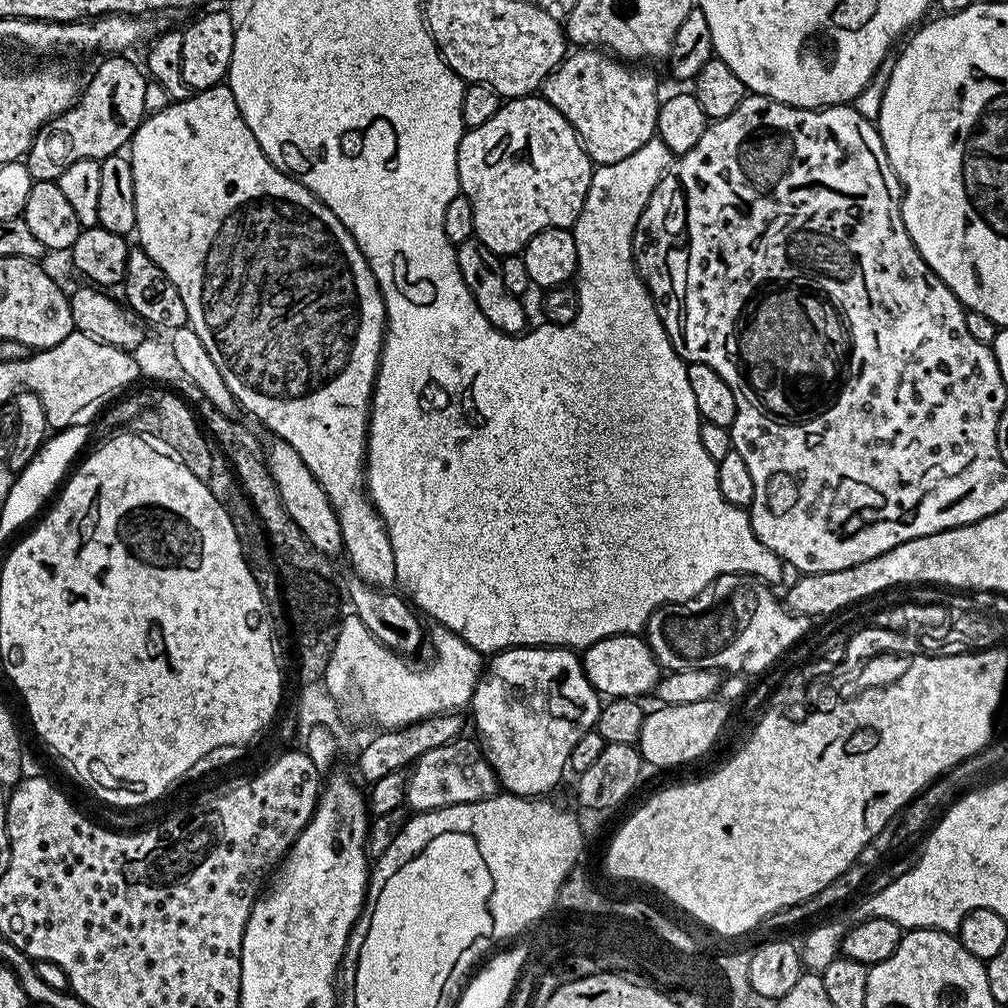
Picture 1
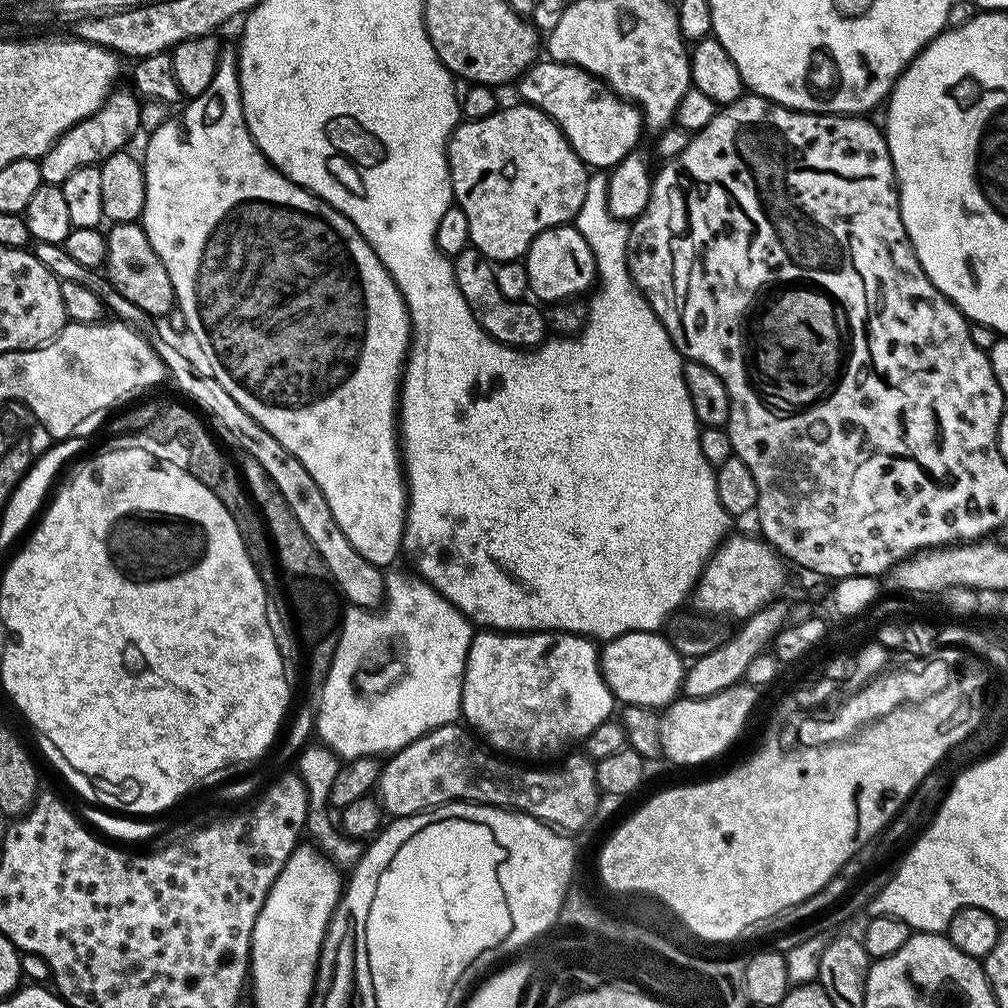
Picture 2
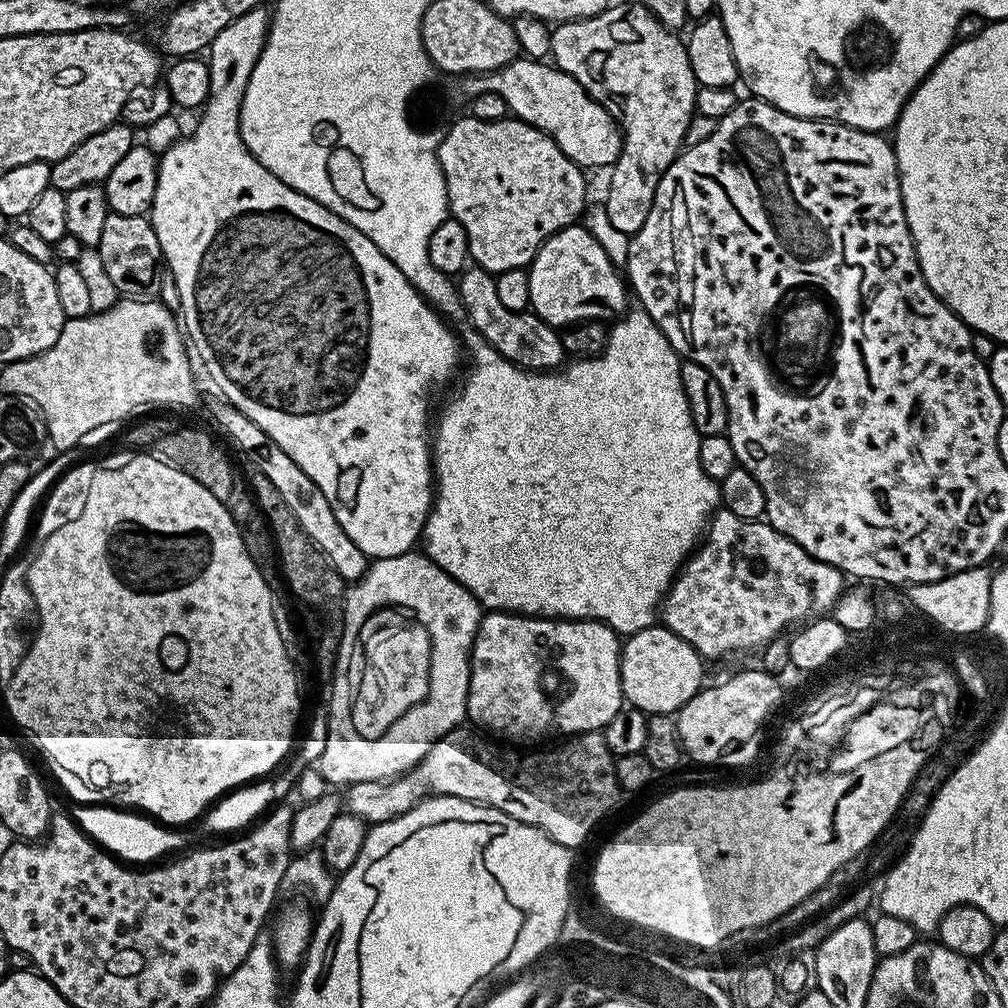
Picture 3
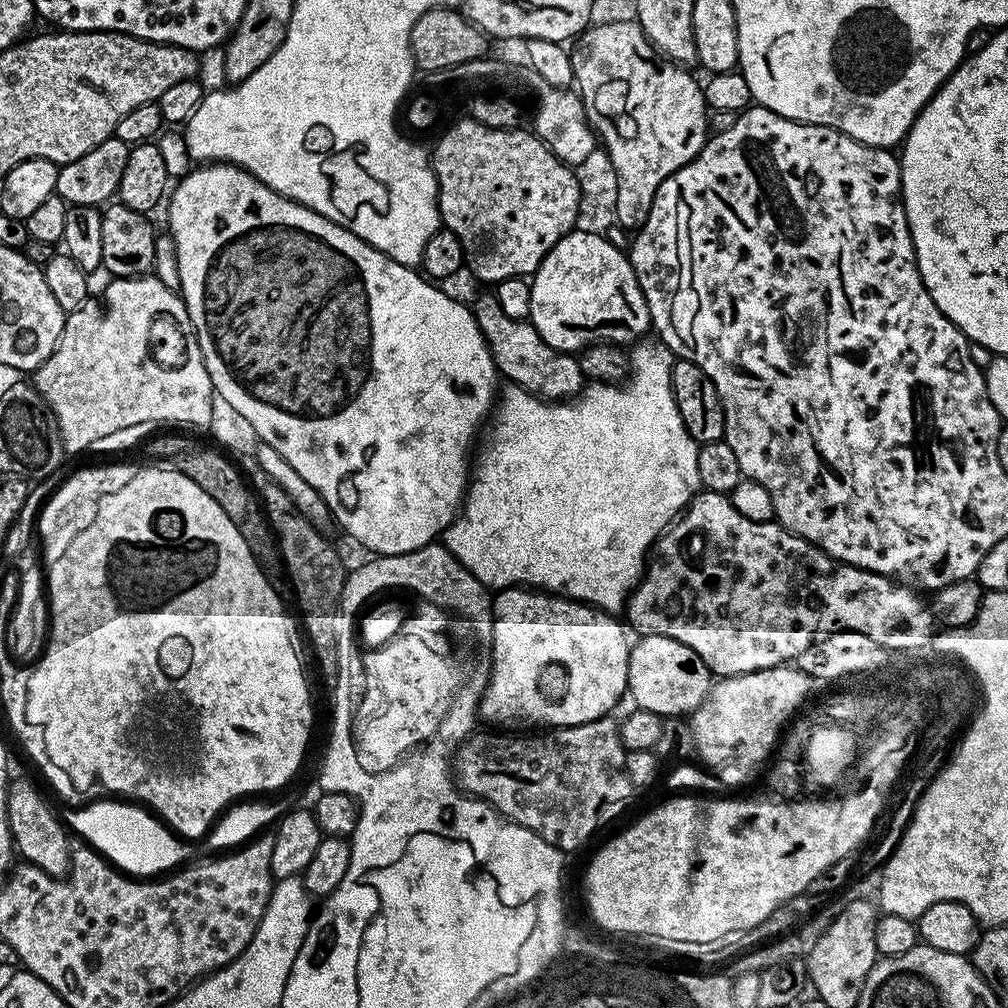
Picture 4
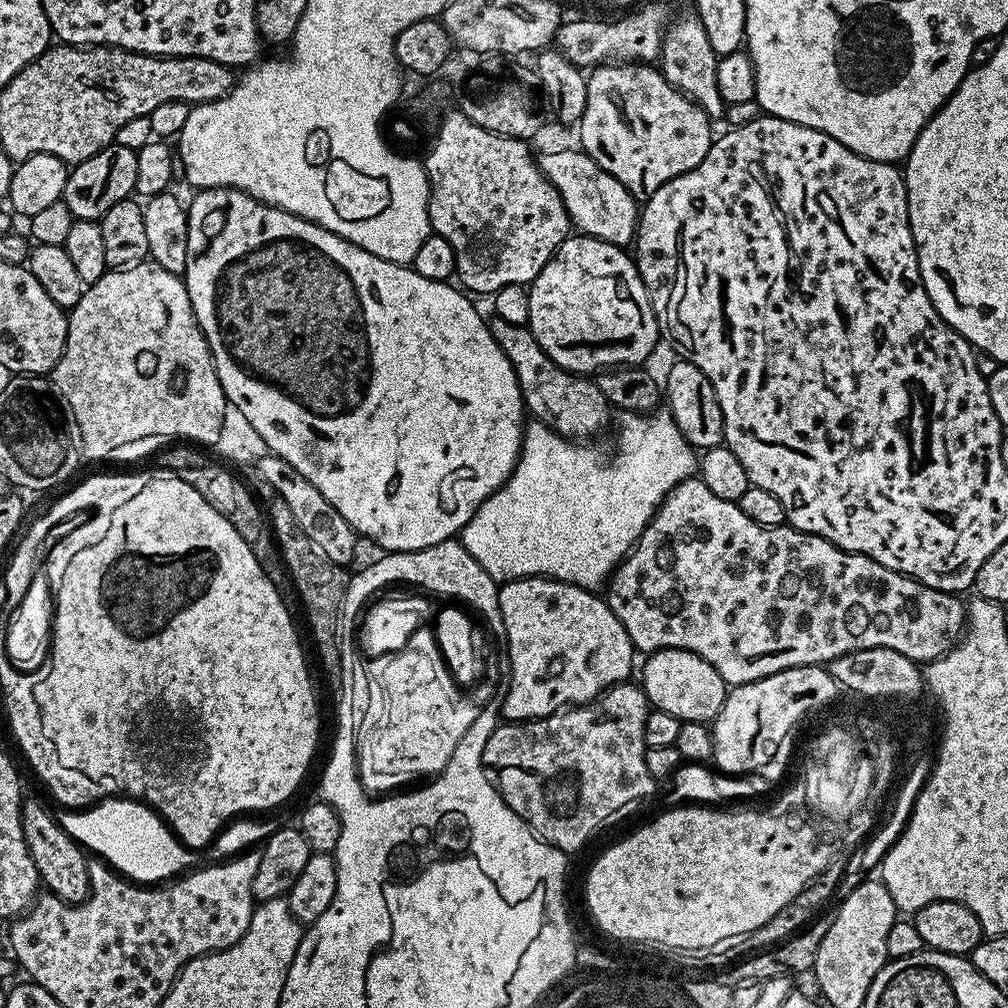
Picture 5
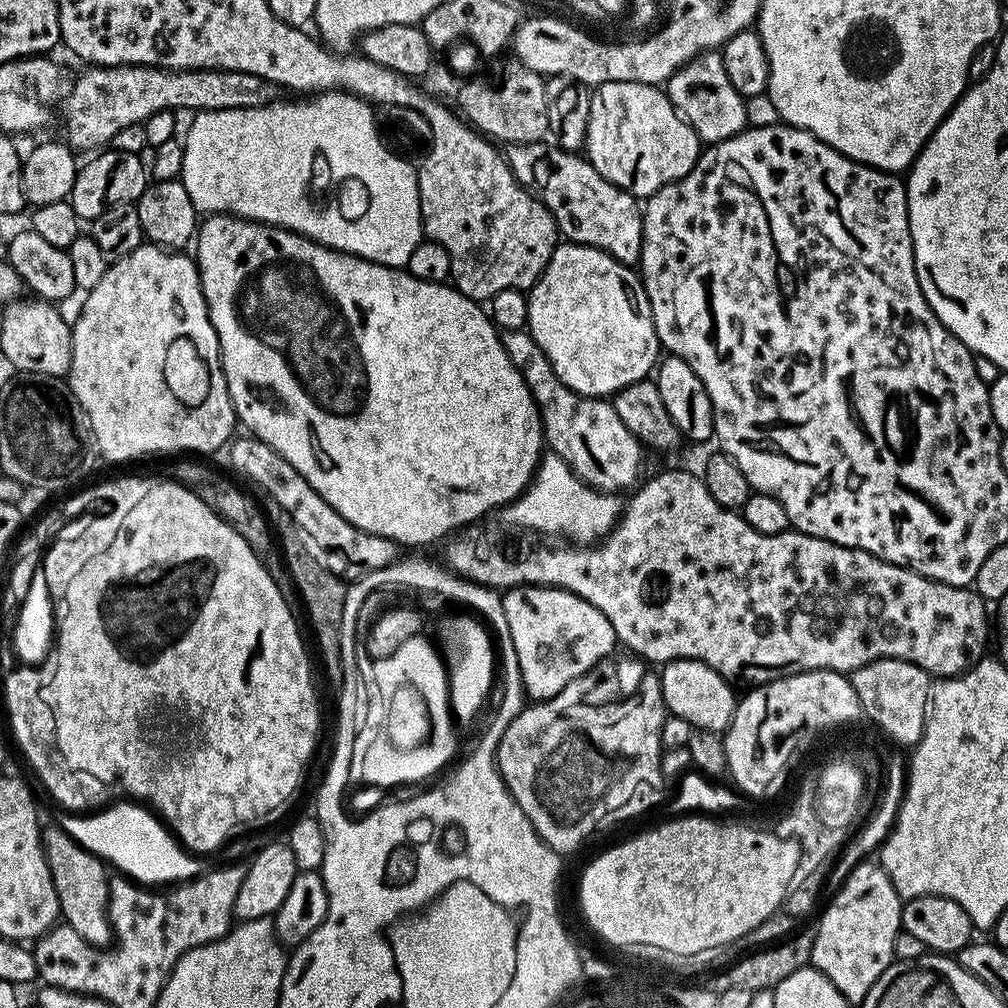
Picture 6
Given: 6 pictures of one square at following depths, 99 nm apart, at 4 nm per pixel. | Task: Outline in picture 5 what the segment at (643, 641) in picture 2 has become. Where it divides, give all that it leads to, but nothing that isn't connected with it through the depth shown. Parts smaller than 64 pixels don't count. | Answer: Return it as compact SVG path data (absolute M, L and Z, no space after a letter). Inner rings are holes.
M663 648L660 652L651 653L645 660L648 661L644 664L642 687L653 709L674 714L682 722L693 720L708 724L716 719L724 705L726 685L710 662L681 648Z

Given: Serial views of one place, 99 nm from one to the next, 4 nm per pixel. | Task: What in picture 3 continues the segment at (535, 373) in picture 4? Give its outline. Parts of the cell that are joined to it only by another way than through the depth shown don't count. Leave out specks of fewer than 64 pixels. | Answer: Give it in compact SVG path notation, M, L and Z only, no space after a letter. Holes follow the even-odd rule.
M479 266L465 267L458 276L458 295L463 315L468 315L468 320L472 323L469 325L491 348L498 350L498 354L502 354L519 368L547 372L559 369L565 363L566 353L564 344L560 341L560 332L531 310L506 310L506 306L502 306L502 301L498 299L498 286L493 273Z

